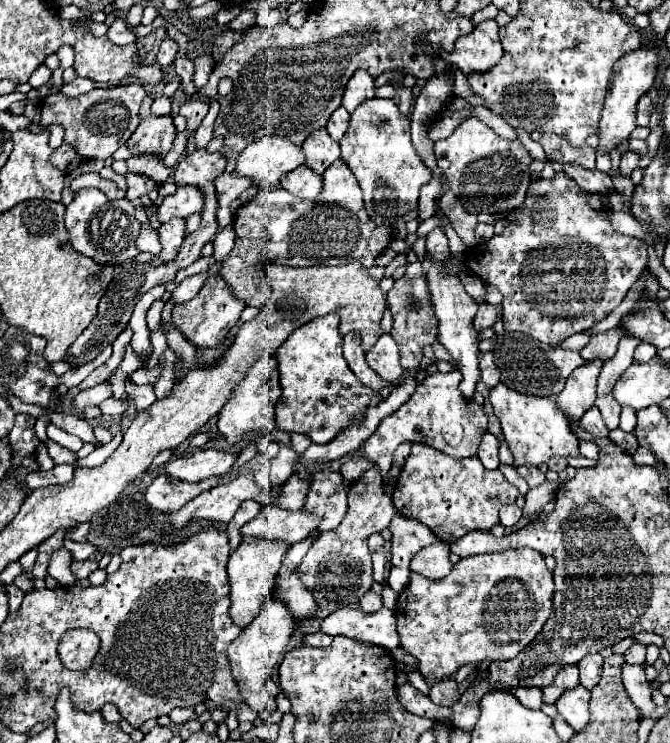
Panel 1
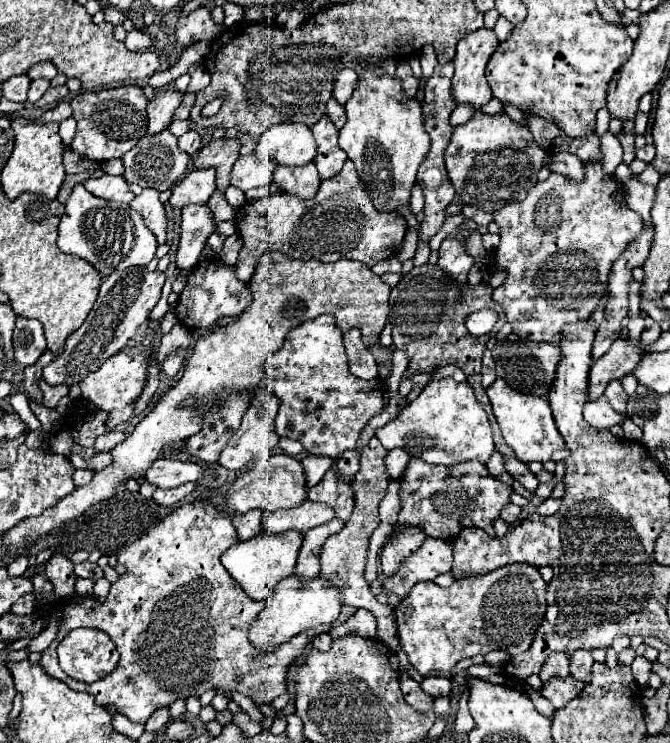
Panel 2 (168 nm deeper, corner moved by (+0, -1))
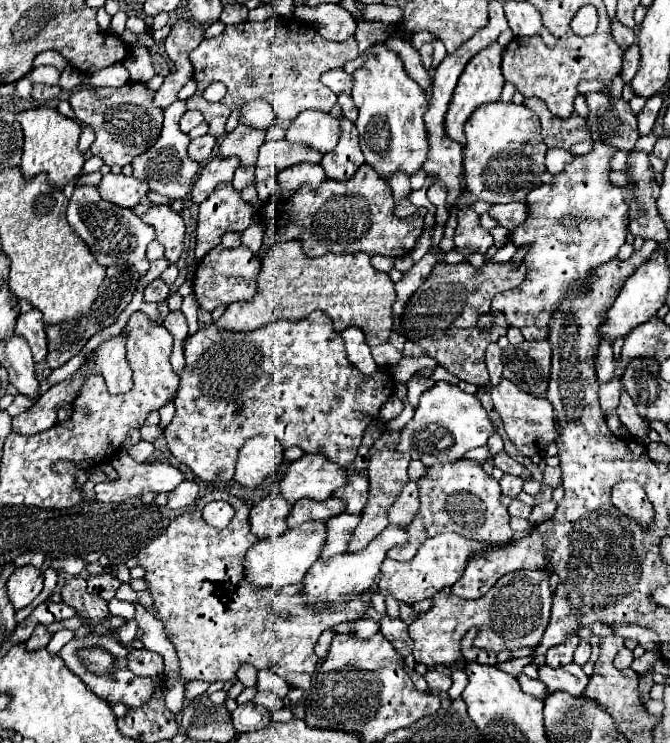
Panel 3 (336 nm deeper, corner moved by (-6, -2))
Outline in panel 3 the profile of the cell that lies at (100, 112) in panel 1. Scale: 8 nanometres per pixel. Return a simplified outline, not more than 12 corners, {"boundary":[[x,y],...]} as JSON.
{"boundary":[[145,84],[75,90],[75,118],[91,152],[125,166],[161,134]]}

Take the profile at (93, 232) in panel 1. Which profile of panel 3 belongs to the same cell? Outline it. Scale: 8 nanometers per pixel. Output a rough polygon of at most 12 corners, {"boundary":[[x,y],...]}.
{"boundary":[[75,186],[65,216],[101,266],[149,272],[155,240],[97,186]]}

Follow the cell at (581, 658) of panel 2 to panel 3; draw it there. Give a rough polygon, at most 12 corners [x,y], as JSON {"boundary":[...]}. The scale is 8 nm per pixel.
{"boundary":[[587,640],[575,650],[575,662],[583,666],[591,656],[591,644]]}

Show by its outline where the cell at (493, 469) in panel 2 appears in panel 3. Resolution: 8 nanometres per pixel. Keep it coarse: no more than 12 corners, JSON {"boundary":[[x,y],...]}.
{"boundary":[[505,474],[501,484],[503,494],[517,498],[523,490],[519,476]]}

